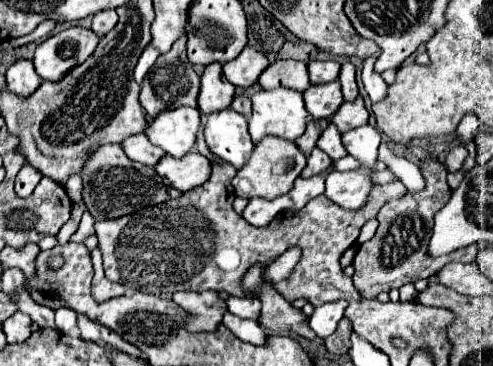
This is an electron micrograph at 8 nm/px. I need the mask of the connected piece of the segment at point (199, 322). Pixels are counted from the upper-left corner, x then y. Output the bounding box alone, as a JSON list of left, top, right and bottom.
[172,291,226,333]

